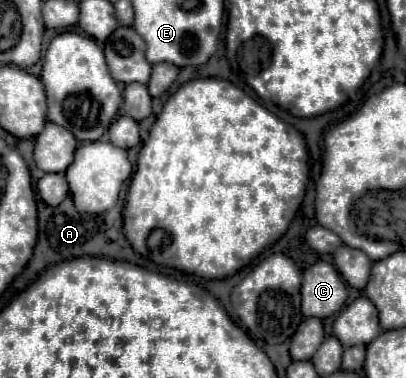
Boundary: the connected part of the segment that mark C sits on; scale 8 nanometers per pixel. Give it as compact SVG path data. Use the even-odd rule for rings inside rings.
M318 261L304 271L302 315L326 319L340 311L348 299L346 281L332 263Z

